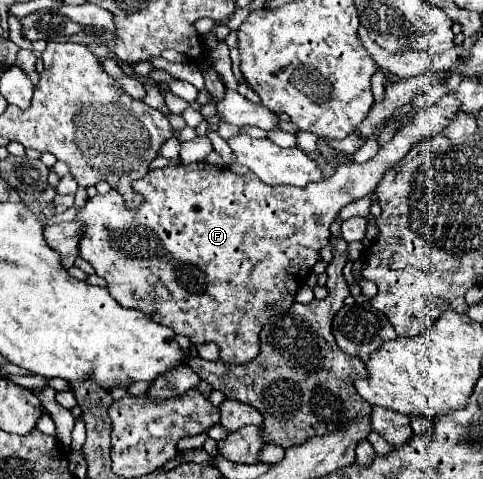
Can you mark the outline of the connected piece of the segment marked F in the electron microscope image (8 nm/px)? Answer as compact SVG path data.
M450 92L442 96L438 104L418 110L370 162L338 166L328 180L312 182L304 188L270 186L252 172L238 176L228 168L206 162L166 166L148 172L132 184L134 192L144 196L144 204L138 210L126 210L116 190L104 196L96 194L86 202L76 216L76 220L84 224L84 236L78 246L80 256L108 282L108 290L120 306L144 312L150 320L172 328L176 334L188 336L196 346L206 342L218 344L220 360L226 364L246 364L260 352L260 330L270 320L266 304L274 306L272 312L286 312L296 302L298 288L304 286L312 266L320 262L320 250L330 240L330 224L336 220L338 212L354 200L368 196L378 186L384 172L402 160L414 142L436 136L456 110L458 100L454 100L454 92Z

